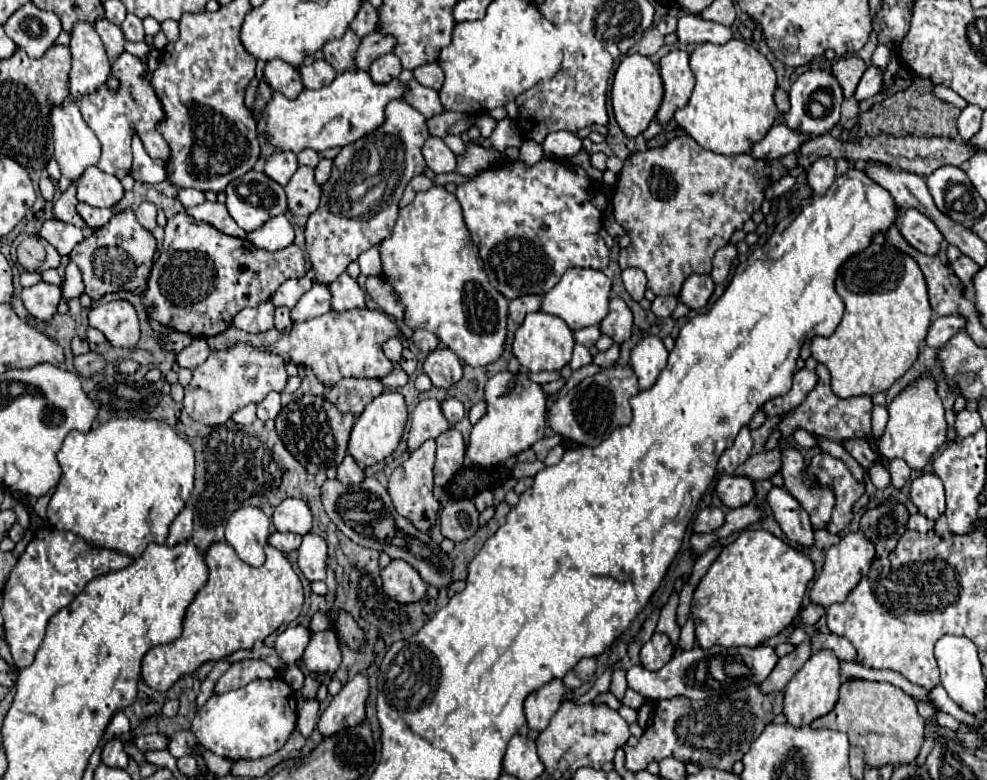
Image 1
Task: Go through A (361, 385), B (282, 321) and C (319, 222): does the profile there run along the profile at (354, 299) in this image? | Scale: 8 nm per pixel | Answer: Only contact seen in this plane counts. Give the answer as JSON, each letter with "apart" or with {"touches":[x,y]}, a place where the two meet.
{"A":"apart","B":"apart","C":{"touches":[337,278]}}

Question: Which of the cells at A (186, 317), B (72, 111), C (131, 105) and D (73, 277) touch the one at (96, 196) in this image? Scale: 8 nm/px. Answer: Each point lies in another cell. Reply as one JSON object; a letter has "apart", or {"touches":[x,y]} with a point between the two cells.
{"A":"apart","B":{"touches":[83,172]},"C":{"touches":[107,172]},"D":"apart"}

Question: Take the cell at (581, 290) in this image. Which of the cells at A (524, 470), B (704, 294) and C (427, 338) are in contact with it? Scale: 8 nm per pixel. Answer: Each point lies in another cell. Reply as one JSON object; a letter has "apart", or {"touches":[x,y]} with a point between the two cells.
{"A":"apart","B":"apart","C":"apart"}

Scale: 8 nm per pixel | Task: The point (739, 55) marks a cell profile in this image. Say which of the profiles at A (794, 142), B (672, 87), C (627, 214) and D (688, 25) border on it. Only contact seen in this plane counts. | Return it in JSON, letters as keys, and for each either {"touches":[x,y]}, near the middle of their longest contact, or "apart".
{"A":{"touches":[762,138]},"B":{"touches":[693,87]},"C":{"touches":[710,150]},"D":{"touches":[716,43]}}

